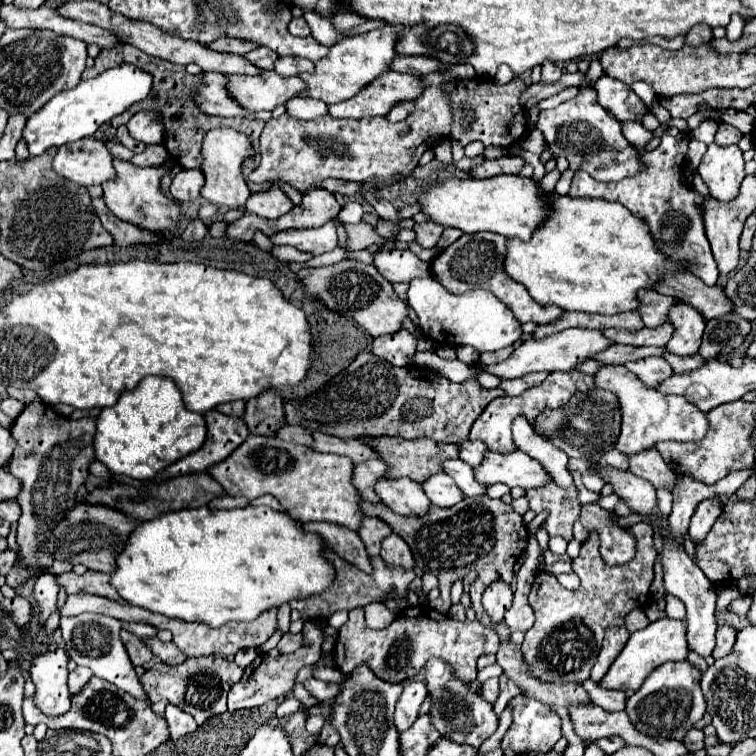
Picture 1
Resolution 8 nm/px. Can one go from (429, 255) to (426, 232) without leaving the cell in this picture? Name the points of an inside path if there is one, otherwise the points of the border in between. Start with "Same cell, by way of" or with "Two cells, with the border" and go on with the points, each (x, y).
Two cells, with the border (414, 242), (417, 242), (421, 247), (424, 247), (425, 249), (436, 247)

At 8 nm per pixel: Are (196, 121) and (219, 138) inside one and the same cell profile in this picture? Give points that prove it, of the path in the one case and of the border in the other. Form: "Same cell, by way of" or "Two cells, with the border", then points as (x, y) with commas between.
Two cells, with the border (200, 169), (202, 142), (207, 131), (219, 127), (232, 127), (249, 136), (255, 153), (251, 159), (245, 160), (242, 171)

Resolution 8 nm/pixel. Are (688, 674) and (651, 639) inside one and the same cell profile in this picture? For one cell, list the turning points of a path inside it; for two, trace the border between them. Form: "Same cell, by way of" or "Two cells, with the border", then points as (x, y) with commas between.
Two cells, with the border (635, 691), (638, 691), (639, 687), (645, 682), (645, 679), (663, 663), (685, 660), (687, 658)

